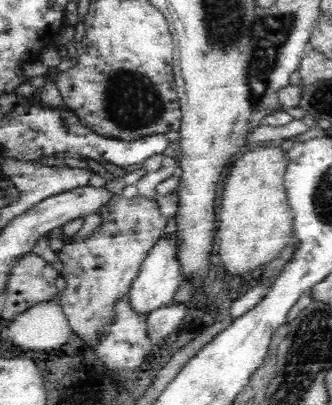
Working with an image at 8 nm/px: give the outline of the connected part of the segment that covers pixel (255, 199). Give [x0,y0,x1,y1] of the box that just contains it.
[218,147,293,277]

